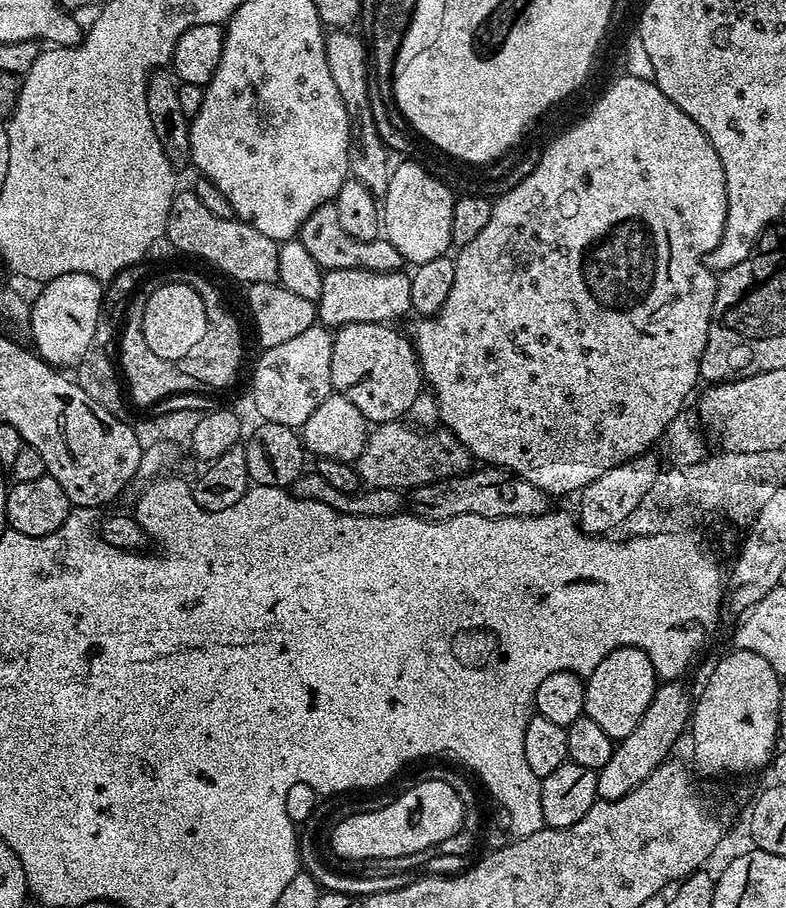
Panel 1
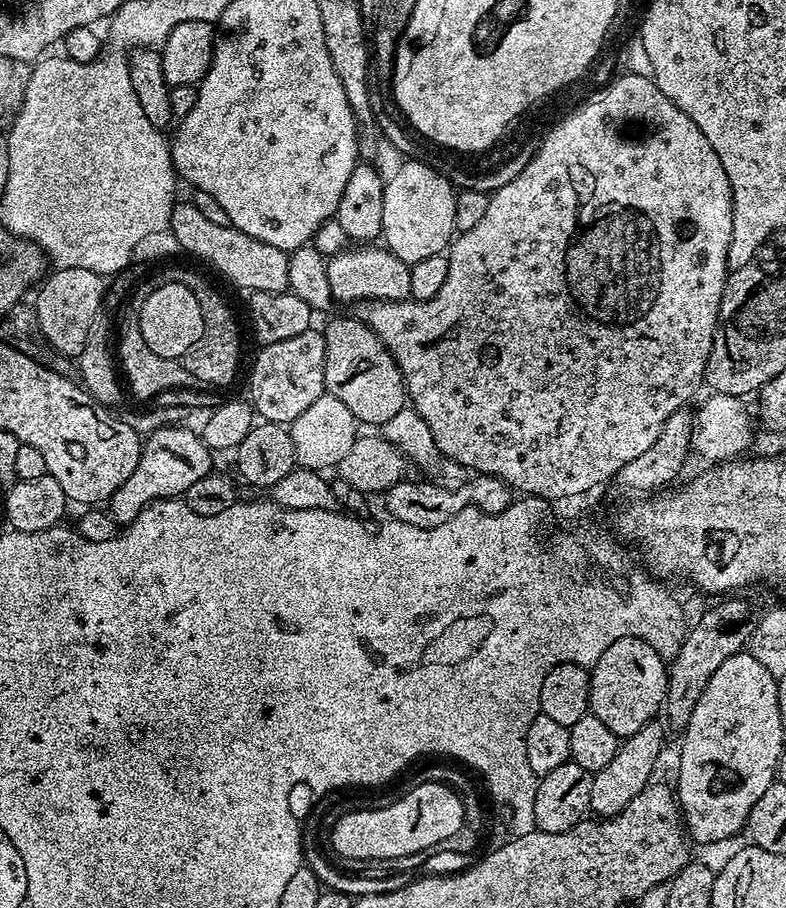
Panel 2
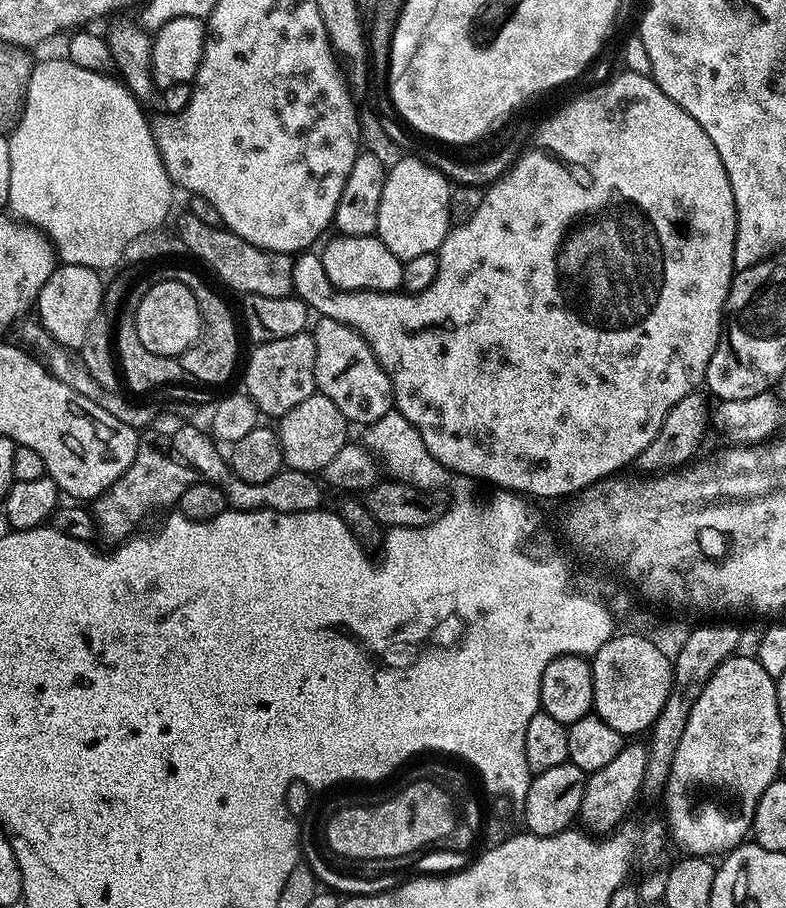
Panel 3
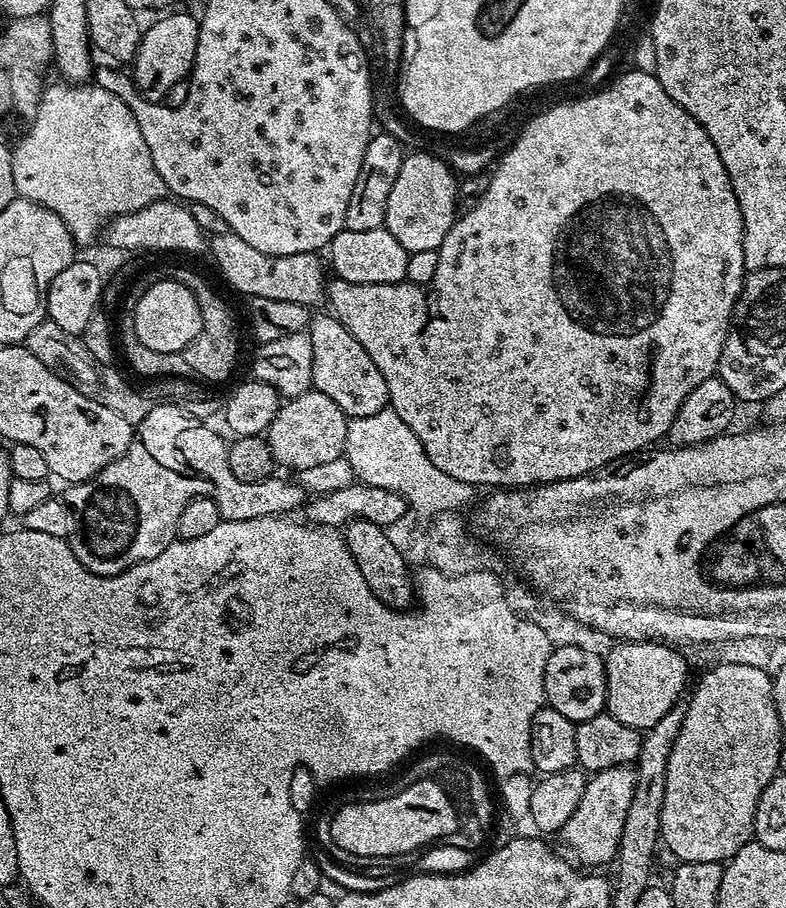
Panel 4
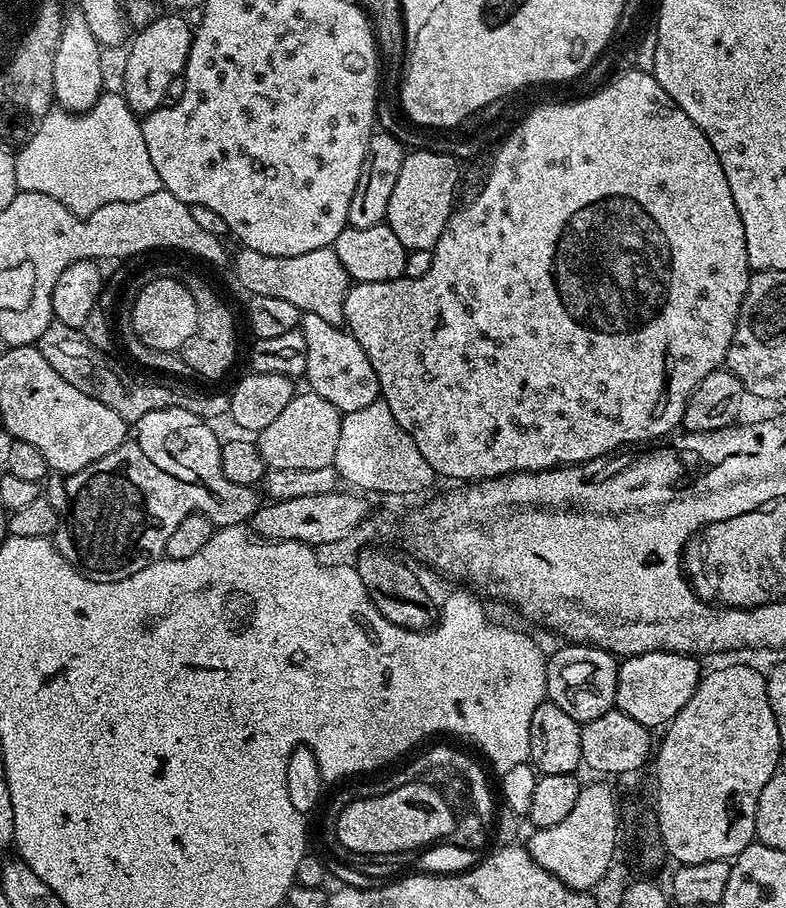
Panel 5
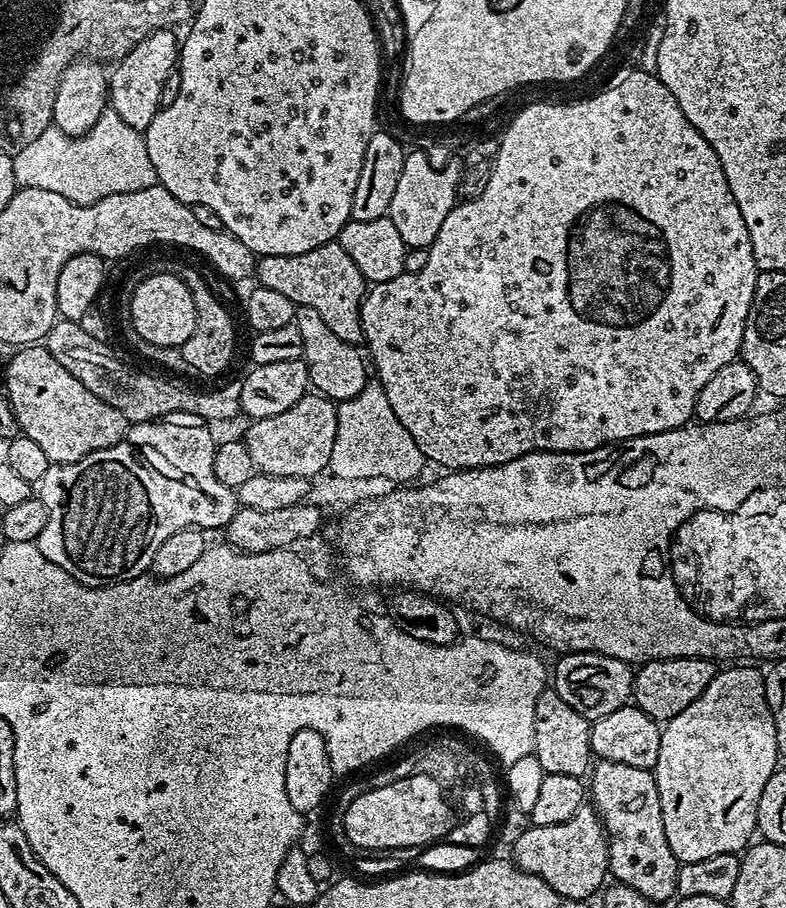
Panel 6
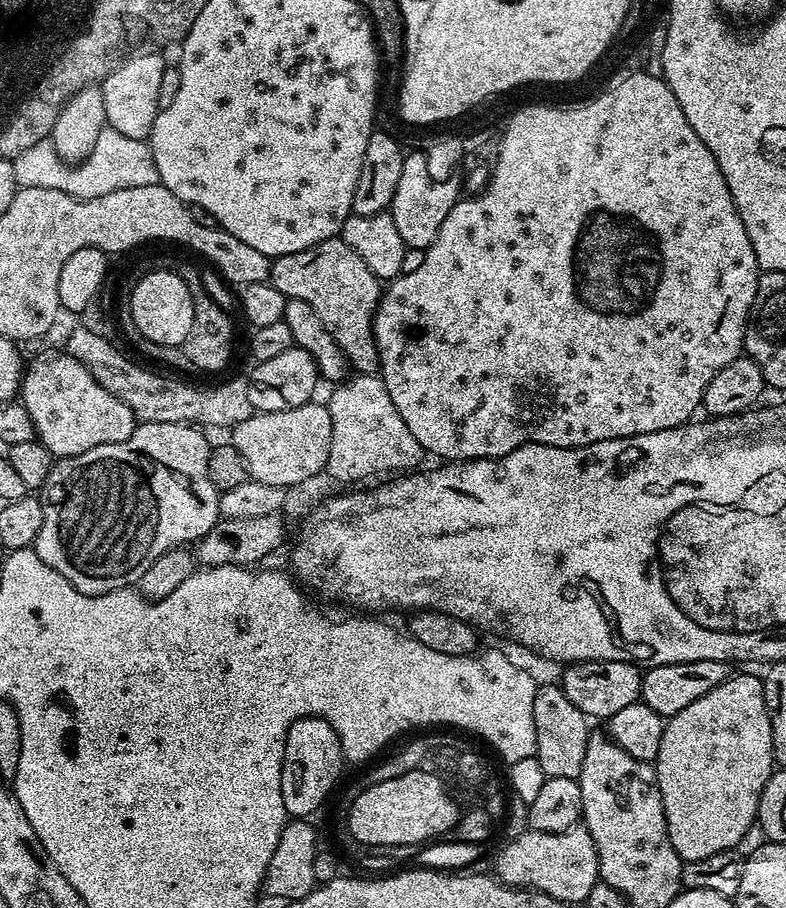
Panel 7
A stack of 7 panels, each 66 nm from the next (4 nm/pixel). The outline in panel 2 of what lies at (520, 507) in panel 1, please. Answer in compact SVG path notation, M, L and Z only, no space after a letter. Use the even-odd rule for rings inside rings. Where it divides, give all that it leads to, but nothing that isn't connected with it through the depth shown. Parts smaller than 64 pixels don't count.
M472 474L467 478L469 480L464 480L461 484L454 485L453 488L448 484L430 484L426 480L402 479L386 490L371 493L367 497L368 512L376 522L393 520L394 522L406 522L406 526L433 528L442 526L442 522L450 522L454 514L467 508L476 508L479 512L496 516L513 503L513 489L497 476Z

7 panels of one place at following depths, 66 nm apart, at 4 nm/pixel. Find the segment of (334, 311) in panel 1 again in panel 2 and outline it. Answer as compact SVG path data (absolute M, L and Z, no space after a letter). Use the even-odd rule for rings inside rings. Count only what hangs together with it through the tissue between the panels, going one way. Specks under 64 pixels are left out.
M349 246L334 256L327 257L324 273L330 282L333 301L359 305L374 300L406 300L410 297L410 265L402 262L393 252L384 246Z

